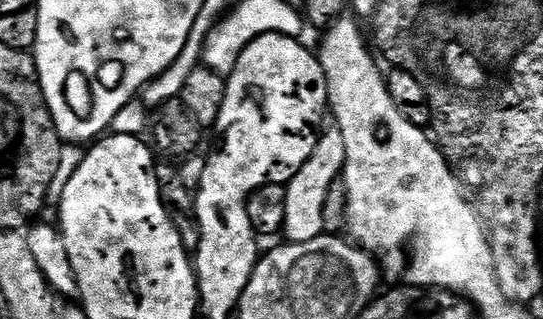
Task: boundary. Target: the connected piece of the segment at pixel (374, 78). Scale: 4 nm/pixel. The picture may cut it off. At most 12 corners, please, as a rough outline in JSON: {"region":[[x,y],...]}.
{"region":[[349,16],[316,53],[345,232],[382,273],[478,289],[463,186]]}

